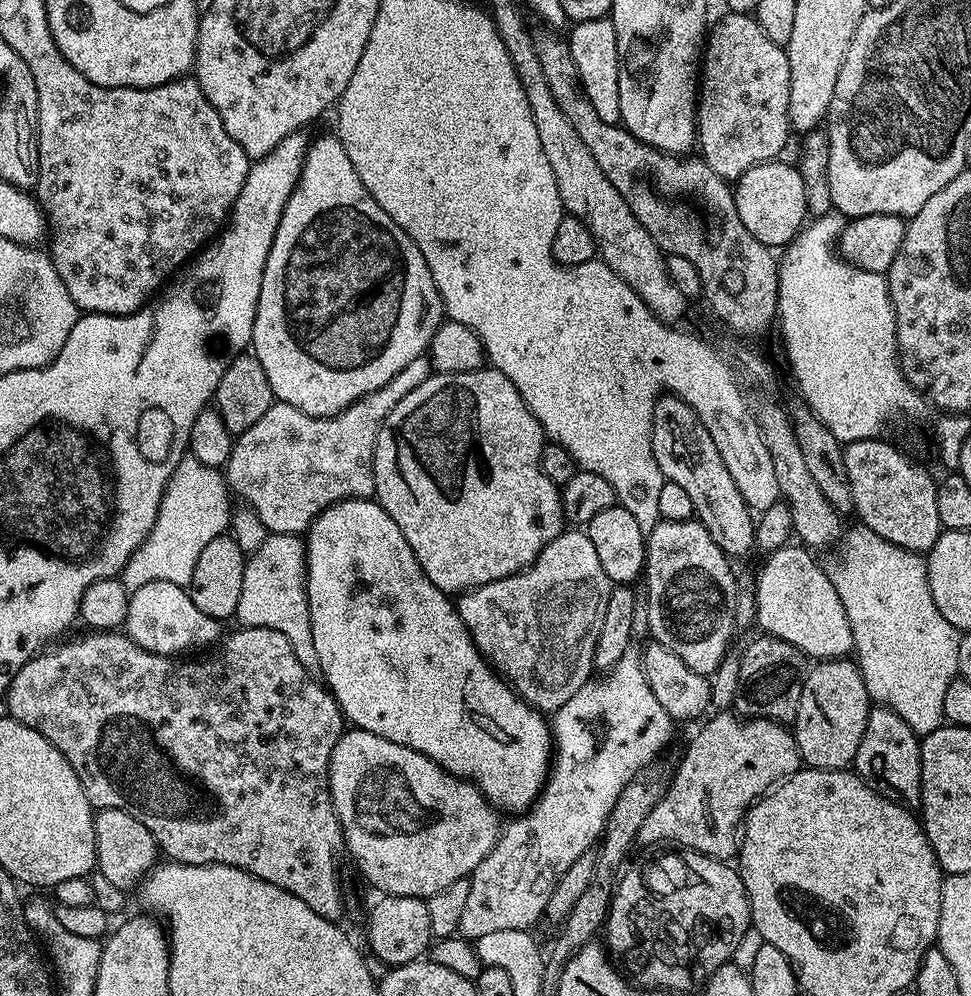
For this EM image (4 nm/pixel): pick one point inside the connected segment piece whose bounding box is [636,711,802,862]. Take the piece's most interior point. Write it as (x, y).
(733, 761)

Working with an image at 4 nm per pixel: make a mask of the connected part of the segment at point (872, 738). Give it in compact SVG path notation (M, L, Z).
M876 706L869 711L862 742L858 742L854 768L865 781L875 782L877 785L885 784L889 788L887 789L889 793L897 792L892 794L899 797L901 801L916 802L920 799L920 775L922 774L920 740L916 732L910 730L910 726L902 722L898 714L894 714L894 710Z

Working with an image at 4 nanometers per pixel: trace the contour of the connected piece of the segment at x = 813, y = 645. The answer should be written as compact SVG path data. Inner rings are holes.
M785 546L777 552L767 553L764 565L757 573L756 579L756 624L761 633L777 636L779 640L790 642L805 657L813 661L838 660L847 657L853 651L850 634L850 618L846 618L846 606L834 590L834 582L827 571L820 569L813 553L804 546Z

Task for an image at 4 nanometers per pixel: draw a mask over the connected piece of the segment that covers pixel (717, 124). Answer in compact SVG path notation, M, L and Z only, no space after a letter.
M728 12L715 24L716 21L707 33L704 45L702 71L698 81L696 135L698 137L698 149L700 148L699 155L708 163L710 170L714 170L714 174L718 174L724 180L735 182L754 166L765 164L768 160L777 159L781 155L780 151L788 144L788 136L790 137L792 132L792 123L790 122L790 62L788 61L787 51L781 45L770 42L770 38L766 38L766 33L762 31L762 26L758 26L755 15Z

